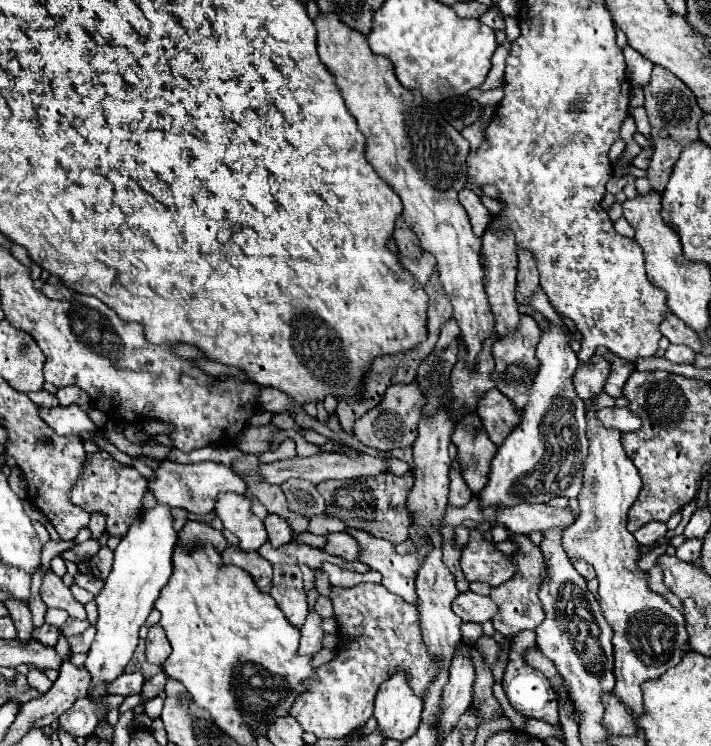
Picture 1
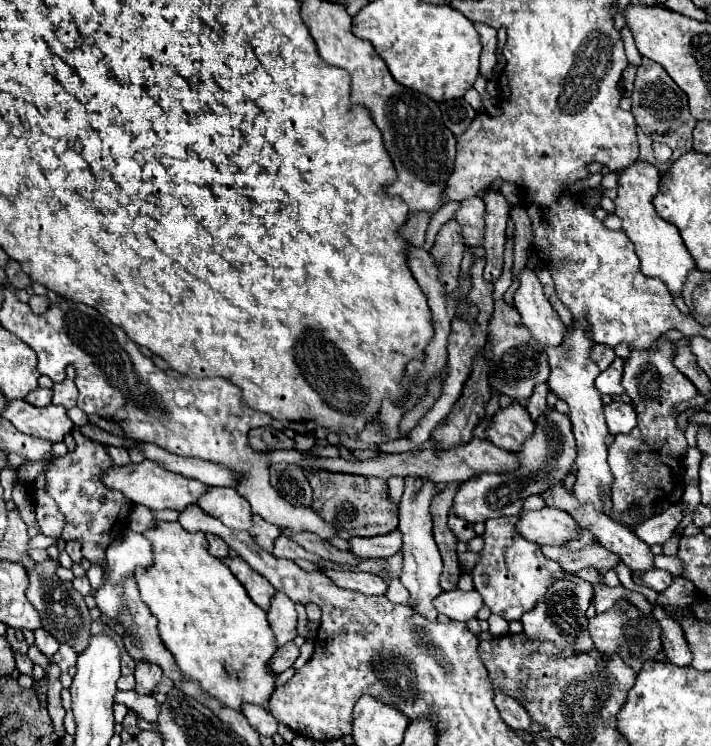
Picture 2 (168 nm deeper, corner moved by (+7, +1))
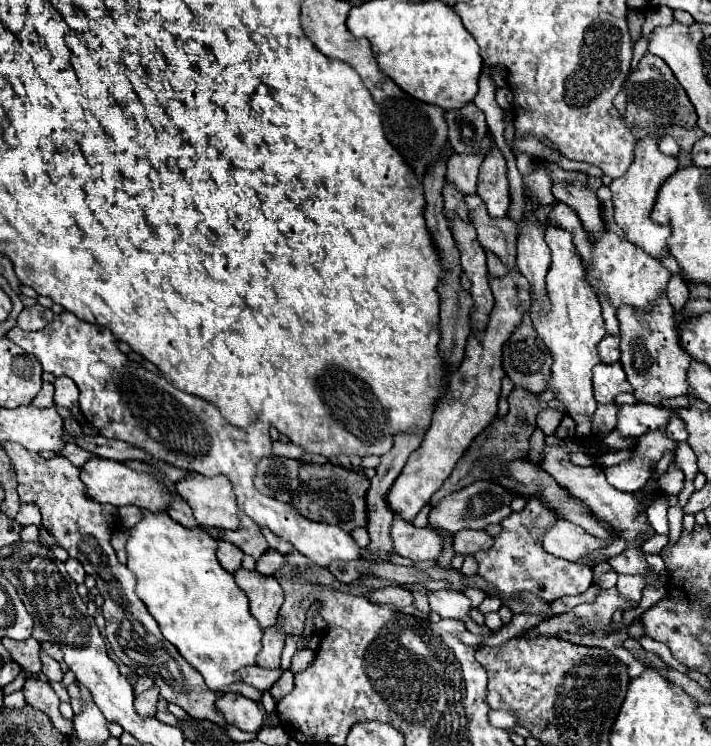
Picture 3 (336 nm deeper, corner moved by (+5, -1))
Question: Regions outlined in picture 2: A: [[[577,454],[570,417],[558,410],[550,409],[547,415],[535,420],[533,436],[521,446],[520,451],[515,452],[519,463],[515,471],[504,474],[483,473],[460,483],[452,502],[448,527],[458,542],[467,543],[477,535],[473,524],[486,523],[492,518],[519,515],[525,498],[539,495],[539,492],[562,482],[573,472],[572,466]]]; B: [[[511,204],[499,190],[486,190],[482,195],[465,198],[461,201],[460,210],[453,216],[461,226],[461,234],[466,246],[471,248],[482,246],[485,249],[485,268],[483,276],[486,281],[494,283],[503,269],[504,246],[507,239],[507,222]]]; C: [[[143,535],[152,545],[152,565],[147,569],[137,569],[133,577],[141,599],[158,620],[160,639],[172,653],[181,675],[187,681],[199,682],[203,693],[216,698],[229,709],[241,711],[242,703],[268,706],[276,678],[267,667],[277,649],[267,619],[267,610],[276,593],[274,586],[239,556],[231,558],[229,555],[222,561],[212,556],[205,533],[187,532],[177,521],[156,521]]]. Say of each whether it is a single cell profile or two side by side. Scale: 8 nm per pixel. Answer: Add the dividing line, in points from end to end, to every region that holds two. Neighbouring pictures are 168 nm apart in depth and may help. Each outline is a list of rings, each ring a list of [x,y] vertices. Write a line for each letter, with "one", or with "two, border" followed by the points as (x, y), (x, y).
A: two, border (451, 513), (462, 518), (472, 525)
B: two, border (481, 195), (484, 203), (484, 227), (481, 245)
C: two, border (220, 561), (239, 581), (251, 601), (266, 611)

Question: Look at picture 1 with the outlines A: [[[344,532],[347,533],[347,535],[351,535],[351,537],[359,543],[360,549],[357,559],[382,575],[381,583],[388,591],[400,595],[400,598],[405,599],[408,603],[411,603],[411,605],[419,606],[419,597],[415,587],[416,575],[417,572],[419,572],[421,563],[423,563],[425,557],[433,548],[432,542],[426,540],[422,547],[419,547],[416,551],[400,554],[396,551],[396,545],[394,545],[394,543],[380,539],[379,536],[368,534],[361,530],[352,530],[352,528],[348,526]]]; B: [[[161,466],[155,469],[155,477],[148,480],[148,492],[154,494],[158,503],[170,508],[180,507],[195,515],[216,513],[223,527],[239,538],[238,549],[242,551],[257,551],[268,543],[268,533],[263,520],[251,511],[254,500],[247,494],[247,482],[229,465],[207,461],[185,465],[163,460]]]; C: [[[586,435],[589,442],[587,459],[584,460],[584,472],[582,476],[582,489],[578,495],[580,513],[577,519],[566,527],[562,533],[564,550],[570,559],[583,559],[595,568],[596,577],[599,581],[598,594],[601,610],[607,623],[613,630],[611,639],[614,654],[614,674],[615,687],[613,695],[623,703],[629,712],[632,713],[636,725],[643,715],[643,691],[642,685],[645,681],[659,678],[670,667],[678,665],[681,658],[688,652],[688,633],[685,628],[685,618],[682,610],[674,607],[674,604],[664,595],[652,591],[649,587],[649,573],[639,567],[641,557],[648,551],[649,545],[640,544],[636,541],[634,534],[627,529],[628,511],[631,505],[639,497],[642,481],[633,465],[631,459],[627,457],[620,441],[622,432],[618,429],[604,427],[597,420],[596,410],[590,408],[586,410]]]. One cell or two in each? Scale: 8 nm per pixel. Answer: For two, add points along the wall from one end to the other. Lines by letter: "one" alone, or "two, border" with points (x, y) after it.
A: one
B: two, border (246, 493), (239, 494), (223, 491), (217, 497), (214, 510)
C: one

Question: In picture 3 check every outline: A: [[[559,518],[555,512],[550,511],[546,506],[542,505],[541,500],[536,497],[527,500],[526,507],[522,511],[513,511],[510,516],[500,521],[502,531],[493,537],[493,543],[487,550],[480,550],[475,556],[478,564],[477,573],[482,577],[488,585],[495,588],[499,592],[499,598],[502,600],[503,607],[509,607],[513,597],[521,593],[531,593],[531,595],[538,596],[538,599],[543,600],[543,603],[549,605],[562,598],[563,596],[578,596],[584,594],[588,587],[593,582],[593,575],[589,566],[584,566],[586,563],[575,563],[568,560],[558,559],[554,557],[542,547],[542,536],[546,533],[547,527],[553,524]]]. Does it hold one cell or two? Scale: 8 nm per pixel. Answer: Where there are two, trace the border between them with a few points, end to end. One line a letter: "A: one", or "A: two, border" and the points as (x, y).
A: one

